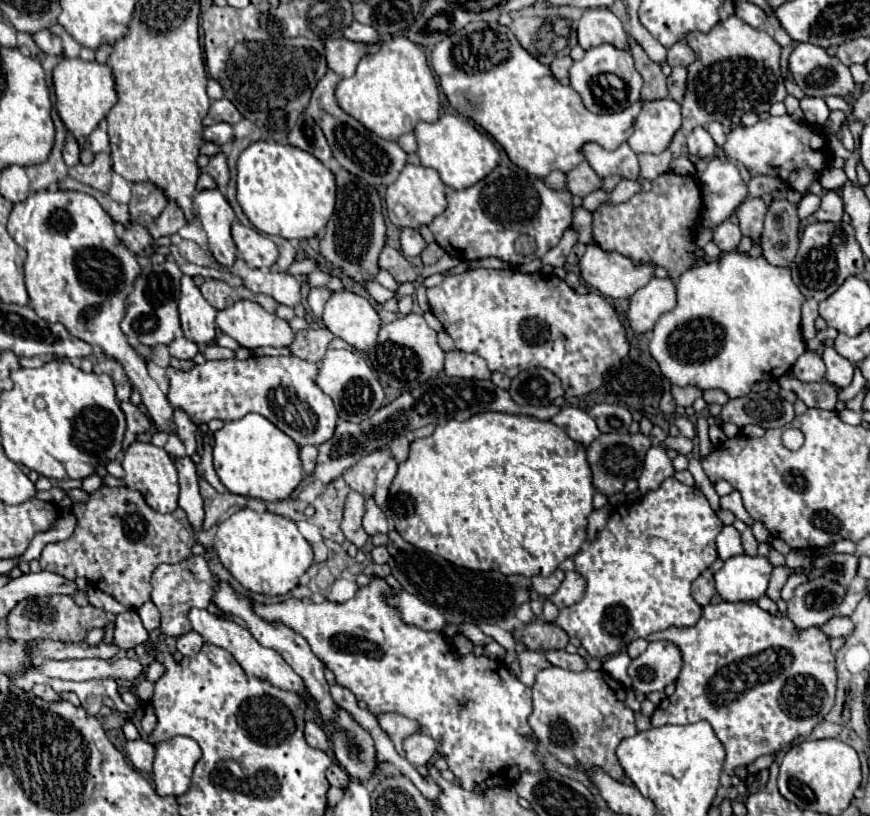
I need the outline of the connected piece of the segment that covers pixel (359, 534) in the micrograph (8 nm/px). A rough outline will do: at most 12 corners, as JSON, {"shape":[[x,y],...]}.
{"shape":[[360,493],[346,499],[342,531],[356,547],[366,545],[362,515],[366,499]]}

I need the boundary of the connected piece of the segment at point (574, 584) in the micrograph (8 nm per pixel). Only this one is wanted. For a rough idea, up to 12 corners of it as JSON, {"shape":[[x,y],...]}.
{"shape":[[566,571],[560,589],[550,601],[562,609],[578,603],[586,579],[578,571]]}

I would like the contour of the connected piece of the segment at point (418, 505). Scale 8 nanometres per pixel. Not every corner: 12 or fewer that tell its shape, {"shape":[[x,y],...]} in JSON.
{"shape":[[478,413],[410,443],[388,509],[472,571],[550,575],[586,541],[586,449]]}

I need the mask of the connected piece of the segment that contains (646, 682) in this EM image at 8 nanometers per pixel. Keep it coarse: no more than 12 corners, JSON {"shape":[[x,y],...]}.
{"shape":[[652,641],[630,663],[632,687],[648,695],[676,681],[680,649]]}

